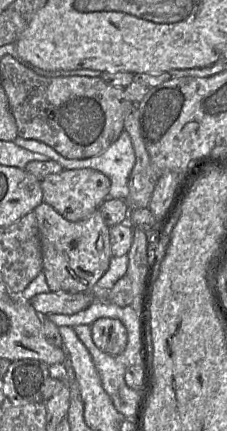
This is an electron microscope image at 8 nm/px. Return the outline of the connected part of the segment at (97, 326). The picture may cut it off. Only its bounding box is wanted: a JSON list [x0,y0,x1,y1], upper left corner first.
[91,318,128,356]

